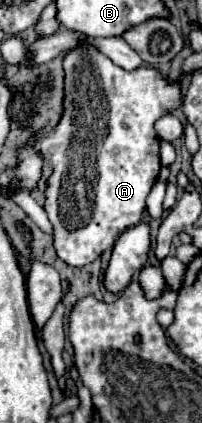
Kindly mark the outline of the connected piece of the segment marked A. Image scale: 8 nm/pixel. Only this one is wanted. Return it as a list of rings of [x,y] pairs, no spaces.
[[[80,44],[80,46],[76,46],[64,54],[64,112],[62,112],[62,118],[56,124],[56,128],[40,140],[40,154],[52,164],[52,174],[46,182],[46,192],[44,192],[44,196],[46,196],[44,210],[48,214],[48,220],[54,226],[54,248],[56,248],[56,254],[62,262],[66,262],[68,266],[86,266],[86,264],[94,262],[106,248],[112,248],[114,240],[126,228],[132,228],[132,226],[142,222],[144,212],[146,212],[146,196],[152,190],[154,182],[158,180],[158,174],[162,168],[162,164],[160,164],[160,138],[154,130],[154,124],[158,118],[166,116],[168,112],[172,114],[176,108],[180,108],[180,104],[182,104],[182,82],[180,80],[176,80],[176,82],[168,80],[156,66],[142,66],[142,68],[136,68],[132,72],[122,70],[92,44]]]

